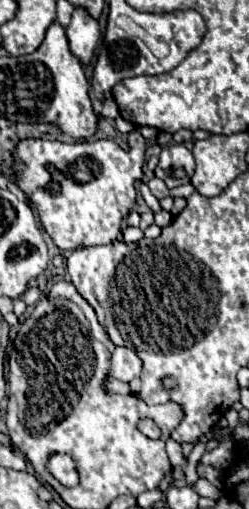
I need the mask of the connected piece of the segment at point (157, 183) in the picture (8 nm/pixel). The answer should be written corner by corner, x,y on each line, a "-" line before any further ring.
151,178
151,180
147,180
147,186
149,186
149,190
153,192
153,196
157,196
159,200
161,198
165,198
165,196
169,196
169,188
165,186
165,182
163,180
159,180
159,178

